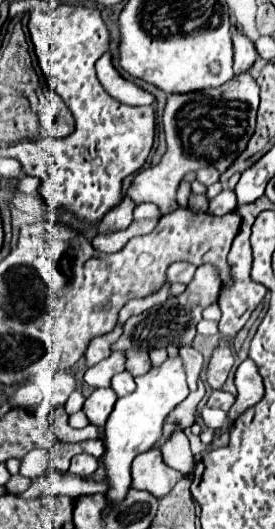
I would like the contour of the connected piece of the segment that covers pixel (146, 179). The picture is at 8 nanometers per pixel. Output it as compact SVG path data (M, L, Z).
M241 72L217 88L171 94L163 114L167 152L161 164L149 170L141 170L133 178L133 186L127 194L131 194L135 204L153 202L161 208L161 214L173 212L173 208L177 208L177 186L187 172L197 172L205 166L215 166L219 172L225 172L231 162L247 148L247 142L255 130L257 108L259 86L249 72Z

